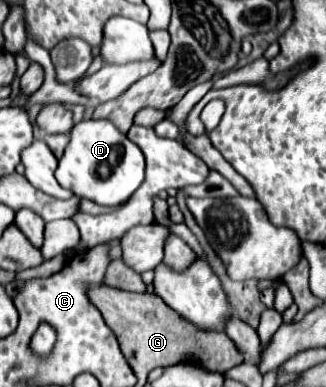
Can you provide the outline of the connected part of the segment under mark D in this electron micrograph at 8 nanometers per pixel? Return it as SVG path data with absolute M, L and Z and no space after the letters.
M89 119L79 121L71 129L71 141L59 159L55 179L65 189L71 189L77 197L95 201L97 205L117 207L131 193L139 189L145 177L145 159L141 149L127 139L111 121L107 119Z

